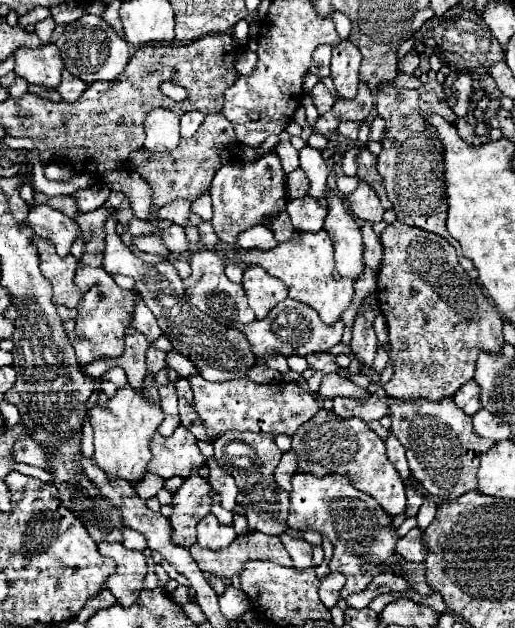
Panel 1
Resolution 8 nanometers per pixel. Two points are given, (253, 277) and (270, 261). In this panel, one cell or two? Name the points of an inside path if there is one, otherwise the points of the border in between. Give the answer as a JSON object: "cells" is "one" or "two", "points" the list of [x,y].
{"cells":"two","points":[[245,268],[261,266],[270,276],[279,278],[287,286],[289,297]]}

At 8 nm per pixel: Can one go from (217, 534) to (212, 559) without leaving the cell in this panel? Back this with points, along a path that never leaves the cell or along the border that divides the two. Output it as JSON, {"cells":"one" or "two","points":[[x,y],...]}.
{"cells":"two","points":[[197,543],[202,548],[222,550],[222,548],[227,548],[237,538],[237,536]]}

